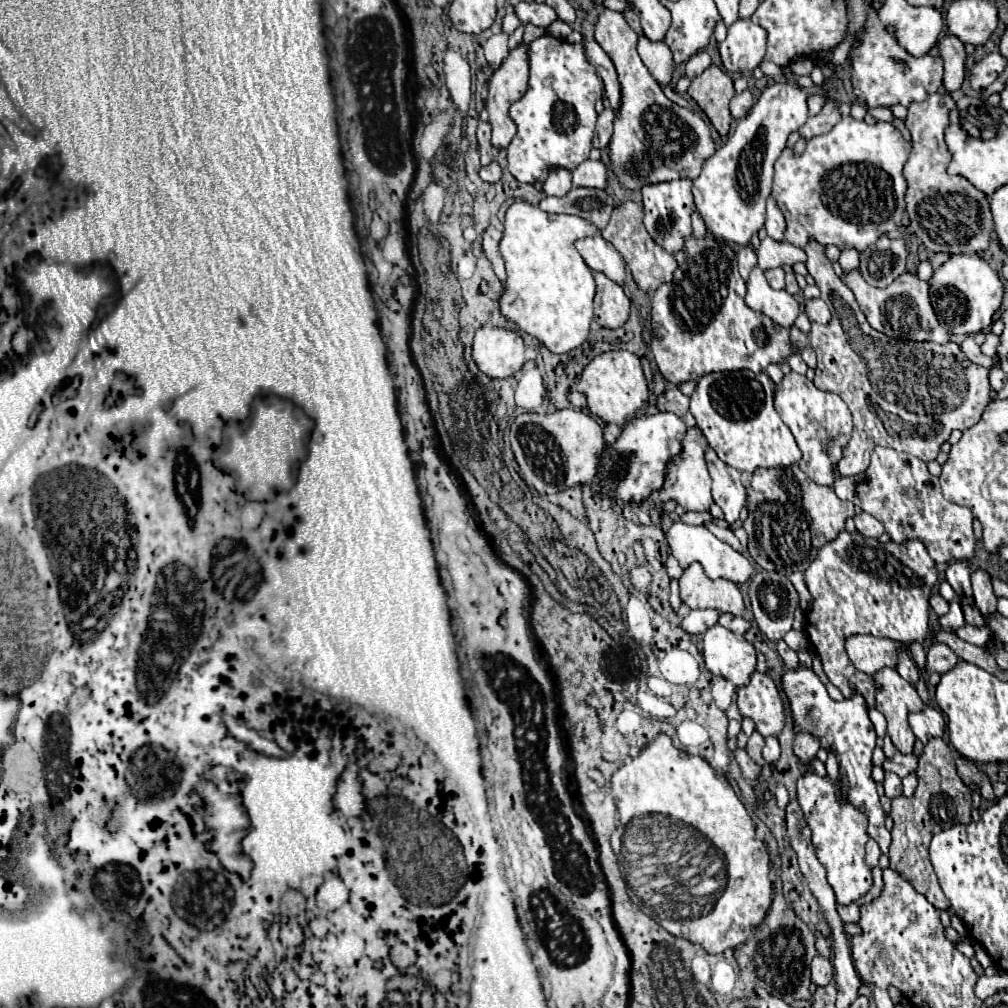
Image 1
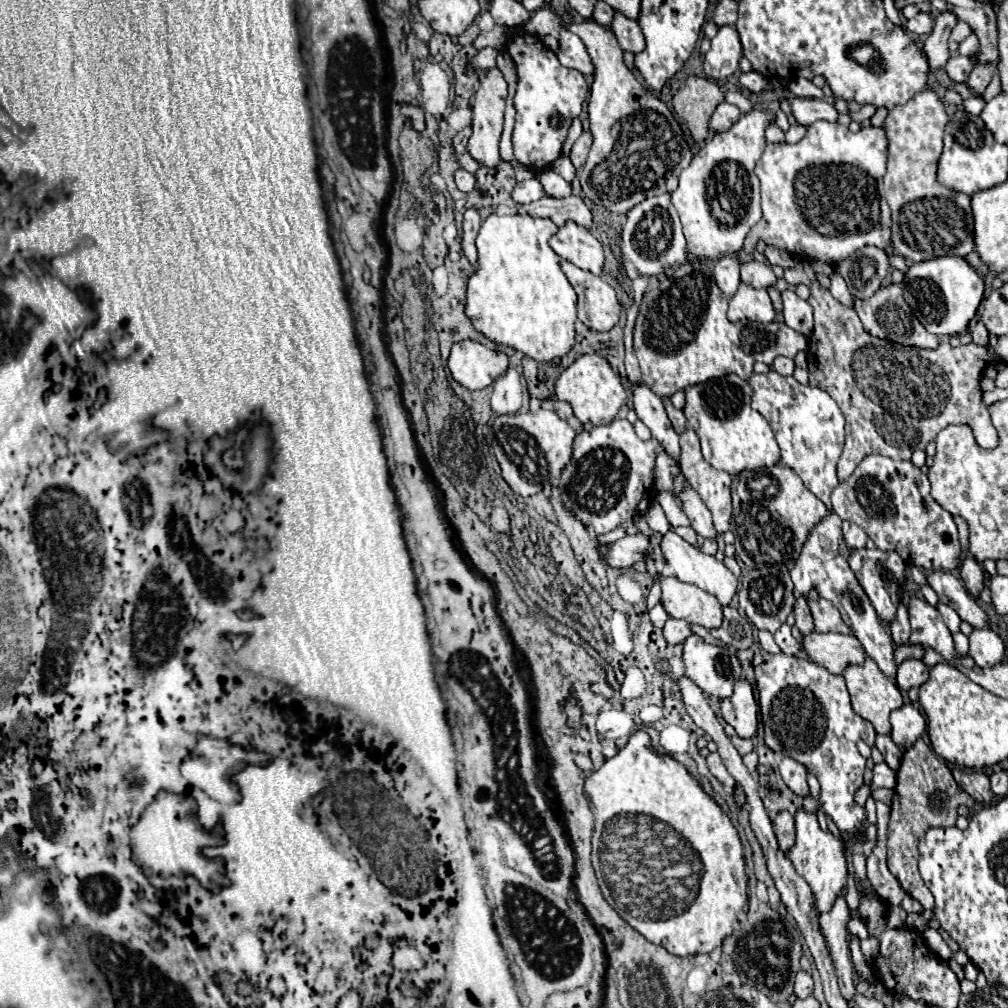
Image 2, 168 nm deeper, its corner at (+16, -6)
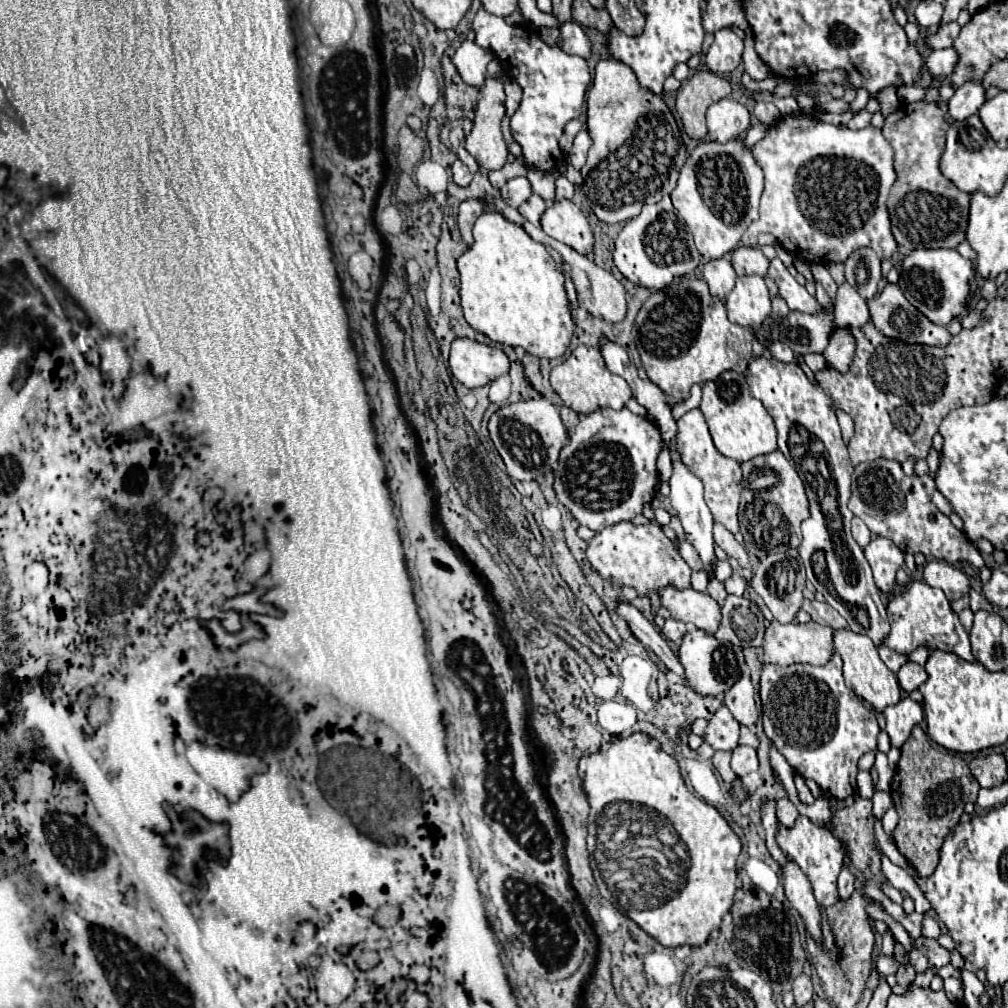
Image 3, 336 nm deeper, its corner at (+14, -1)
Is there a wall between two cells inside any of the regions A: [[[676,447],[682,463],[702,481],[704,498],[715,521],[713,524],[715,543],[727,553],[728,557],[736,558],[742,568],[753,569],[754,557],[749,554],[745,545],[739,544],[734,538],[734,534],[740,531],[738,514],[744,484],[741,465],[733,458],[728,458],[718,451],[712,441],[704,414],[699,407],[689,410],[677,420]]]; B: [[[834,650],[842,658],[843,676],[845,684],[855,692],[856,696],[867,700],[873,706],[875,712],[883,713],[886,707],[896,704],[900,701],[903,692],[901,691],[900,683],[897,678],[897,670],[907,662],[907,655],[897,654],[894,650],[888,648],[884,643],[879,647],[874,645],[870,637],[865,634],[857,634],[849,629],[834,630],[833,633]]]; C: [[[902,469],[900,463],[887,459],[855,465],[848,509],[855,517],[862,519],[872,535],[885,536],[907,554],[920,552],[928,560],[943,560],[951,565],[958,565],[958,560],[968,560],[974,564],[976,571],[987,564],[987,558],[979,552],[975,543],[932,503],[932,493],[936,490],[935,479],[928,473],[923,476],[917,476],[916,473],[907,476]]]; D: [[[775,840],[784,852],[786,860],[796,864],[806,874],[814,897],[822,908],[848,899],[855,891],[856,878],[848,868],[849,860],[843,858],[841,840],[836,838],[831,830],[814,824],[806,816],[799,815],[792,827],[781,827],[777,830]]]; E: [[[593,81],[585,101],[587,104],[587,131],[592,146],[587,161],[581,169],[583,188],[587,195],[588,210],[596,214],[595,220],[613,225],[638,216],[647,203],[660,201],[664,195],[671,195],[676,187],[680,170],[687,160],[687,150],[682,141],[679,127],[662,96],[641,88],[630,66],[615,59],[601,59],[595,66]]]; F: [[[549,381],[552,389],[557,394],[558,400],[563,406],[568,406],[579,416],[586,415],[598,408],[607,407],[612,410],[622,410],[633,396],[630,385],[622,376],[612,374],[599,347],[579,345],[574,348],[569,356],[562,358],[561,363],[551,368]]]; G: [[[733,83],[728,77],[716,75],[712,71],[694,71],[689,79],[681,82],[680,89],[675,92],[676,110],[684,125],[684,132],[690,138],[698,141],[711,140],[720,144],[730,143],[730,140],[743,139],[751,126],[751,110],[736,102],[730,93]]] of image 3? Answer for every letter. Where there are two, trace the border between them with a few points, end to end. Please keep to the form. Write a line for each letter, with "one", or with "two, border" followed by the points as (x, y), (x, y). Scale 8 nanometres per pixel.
A: two, border (715, 522), (718, 521), (733, 535)
B: two, border (877, 647), (876, 649), (881, 661), (896, 673)
C: one
D: two, border (845, 860), (836, 879), (836, 889), (840, 899)
E: one
F: one
G: two, border (731, 97), (727, 96), (714, 101), (705, 110), (704, 119), (708, 139)

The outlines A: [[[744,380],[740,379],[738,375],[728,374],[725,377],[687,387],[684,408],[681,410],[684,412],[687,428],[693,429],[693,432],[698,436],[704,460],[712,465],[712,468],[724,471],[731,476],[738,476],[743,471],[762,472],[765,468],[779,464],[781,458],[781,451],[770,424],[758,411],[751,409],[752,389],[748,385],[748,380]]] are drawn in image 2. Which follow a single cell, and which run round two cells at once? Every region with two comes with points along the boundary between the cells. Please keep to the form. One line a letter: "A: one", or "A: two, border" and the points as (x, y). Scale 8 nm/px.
A: one

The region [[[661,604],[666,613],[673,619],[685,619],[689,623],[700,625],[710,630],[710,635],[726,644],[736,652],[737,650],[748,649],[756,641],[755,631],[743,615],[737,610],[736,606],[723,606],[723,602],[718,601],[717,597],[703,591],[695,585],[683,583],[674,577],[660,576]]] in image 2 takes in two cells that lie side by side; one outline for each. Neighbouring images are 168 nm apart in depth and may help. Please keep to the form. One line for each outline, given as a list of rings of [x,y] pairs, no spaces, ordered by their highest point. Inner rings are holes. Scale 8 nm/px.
[[[660,576],[661,604],[666,613],[673,619],[685,619],[689,623],[700,625],[705,629],[711,630],[720,627],[724,622],[723,602],[718,601],[717,597],[703,591],[695,585],[683,583],[674,577]]]
[[[734,605],[725,606],[723,612],[724,622],[720,627],[711,629],[710,635],[729,646],[734,652],[751,647],[756,637],[748,618],[744,618]]]

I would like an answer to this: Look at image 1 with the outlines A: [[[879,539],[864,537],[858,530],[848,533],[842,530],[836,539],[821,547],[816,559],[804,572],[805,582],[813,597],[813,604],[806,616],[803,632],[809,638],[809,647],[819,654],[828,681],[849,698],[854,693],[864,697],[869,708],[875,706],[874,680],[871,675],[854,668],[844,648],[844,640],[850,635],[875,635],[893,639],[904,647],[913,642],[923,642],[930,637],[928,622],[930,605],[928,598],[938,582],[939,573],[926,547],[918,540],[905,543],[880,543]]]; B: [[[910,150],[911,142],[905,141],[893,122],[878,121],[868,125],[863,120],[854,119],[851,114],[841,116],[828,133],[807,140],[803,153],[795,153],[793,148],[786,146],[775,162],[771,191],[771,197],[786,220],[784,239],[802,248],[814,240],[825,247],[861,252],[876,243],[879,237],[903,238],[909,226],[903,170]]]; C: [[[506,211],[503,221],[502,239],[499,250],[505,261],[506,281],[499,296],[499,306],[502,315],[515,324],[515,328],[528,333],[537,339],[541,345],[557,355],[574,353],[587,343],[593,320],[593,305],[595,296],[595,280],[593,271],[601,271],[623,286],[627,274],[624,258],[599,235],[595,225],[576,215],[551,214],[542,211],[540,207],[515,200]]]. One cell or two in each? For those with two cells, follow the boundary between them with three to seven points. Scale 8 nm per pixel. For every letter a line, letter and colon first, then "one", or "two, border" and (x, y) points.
A: one
B: one
C: two, border (598, 233), (583, 236), (573, 243), (581, 258), (593, 270)

